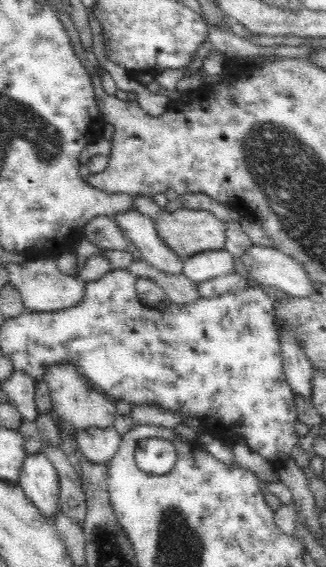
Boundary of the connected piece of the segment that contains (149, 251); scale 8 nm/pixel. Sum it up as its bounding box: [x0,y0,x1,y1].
[112,209,184,275]

